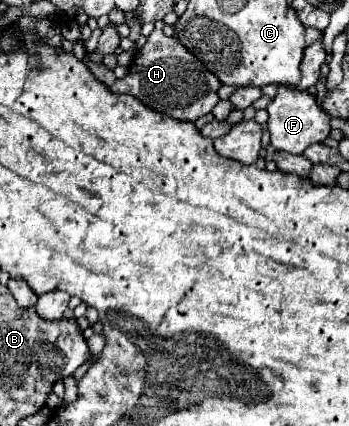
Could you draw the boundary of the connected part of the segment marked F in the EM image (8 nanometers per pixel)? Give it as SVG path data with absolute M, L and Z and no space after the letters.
M283 86L277 88L275 98L267 106L269 112L269 134L271 134L271 144L277 150L289 152L289 154L303 154L303 150L315 142L323 142L329 132L329 116L317 106L315 96L303 92L303 90L287 90Z

